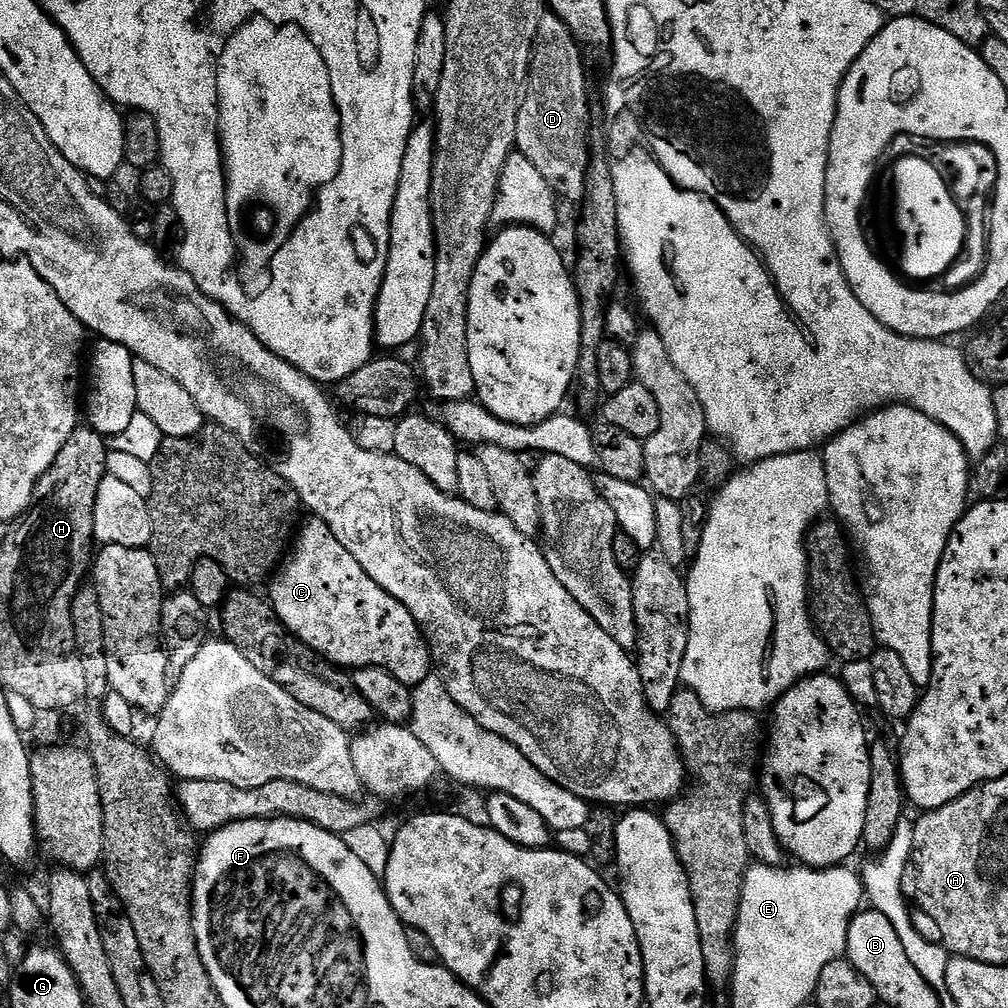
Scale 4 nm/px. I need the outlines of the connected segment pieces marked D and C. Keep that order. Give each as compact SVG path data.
M551 10L545 11L544 17L538 22L538 34L532 46L532 65L528 71L528 83L524 89L524 99L520 101L516 148L519 155L526 157L530 166L534 166L538 174L542 174L542 178L561 201L583 201L586 190L590 155L588 131L592 128L592 108L588 105L588 76L584 73L583 54L585 55L581 45L576 43L562 18L555 16Z
M308 518L301 528L299 525L295 540L296 549L292 557L291 552L287 557L288 565L286 560L271 581L270 603L276 618L307 648L313 648L317 656L324 657L341 669L385 668L394 674L394 678L398 678L398 682L409 686L421 684L433 671L434 665L432 653L424 641L424 633L414 622L410 610L406 610L406 606L402 606L402 602L394 599L389 592L382 590L382 586L378 586L378 582L374 582L374 578L370 578L370 574L366 574L358 562L354 562L354 554L350 554L350 550L346 550L346 546L334 538L326 522Z

